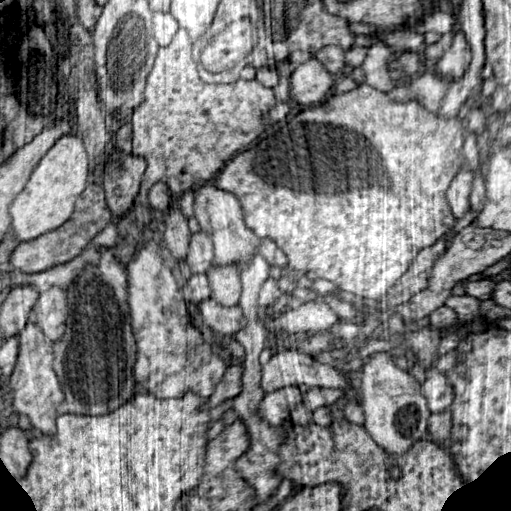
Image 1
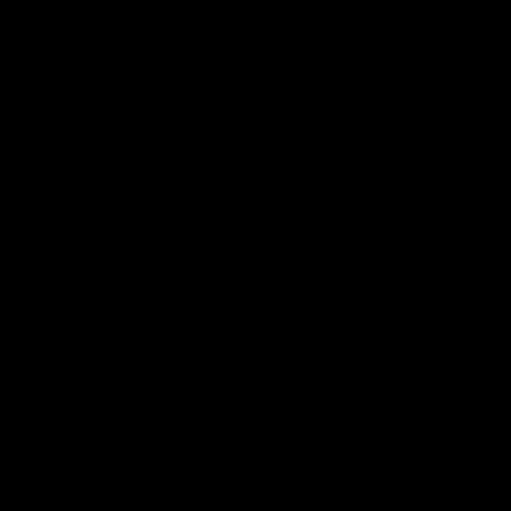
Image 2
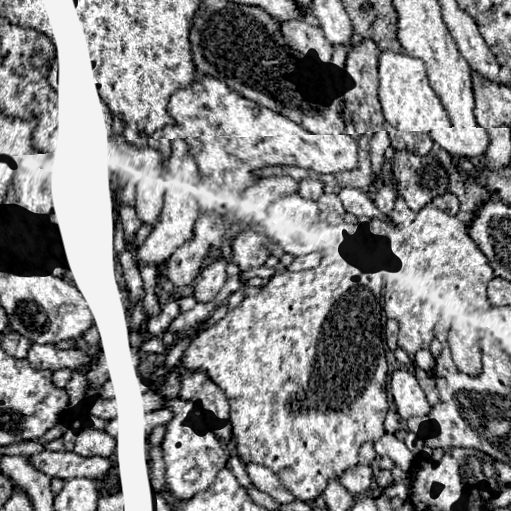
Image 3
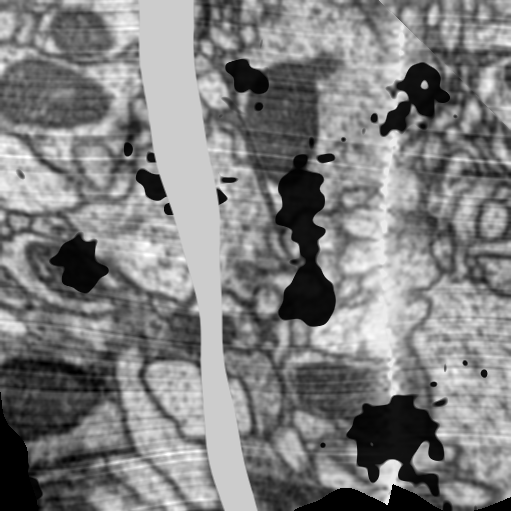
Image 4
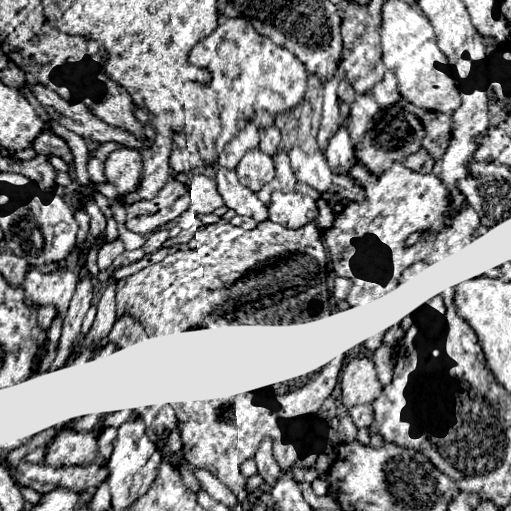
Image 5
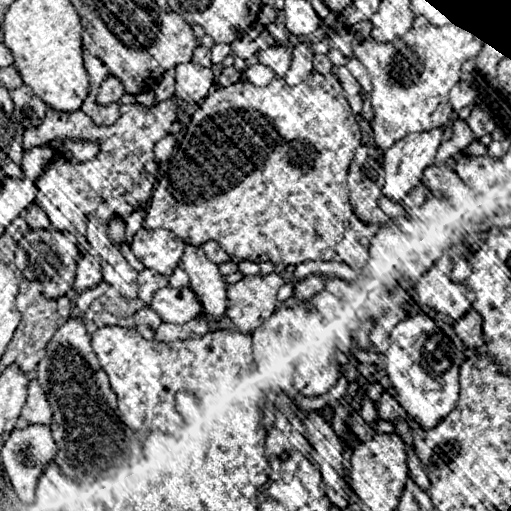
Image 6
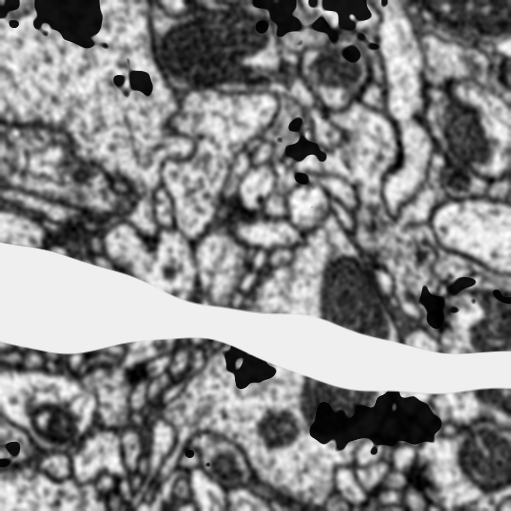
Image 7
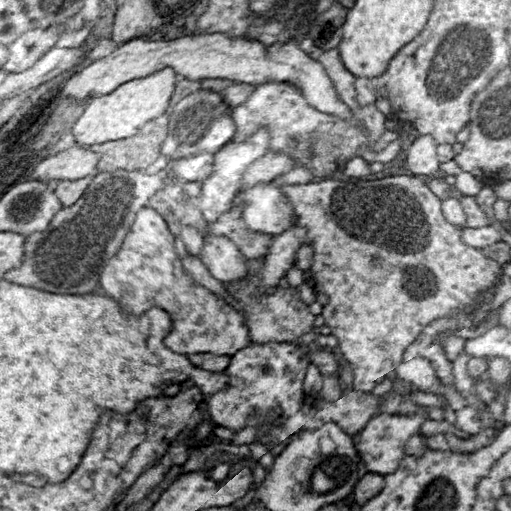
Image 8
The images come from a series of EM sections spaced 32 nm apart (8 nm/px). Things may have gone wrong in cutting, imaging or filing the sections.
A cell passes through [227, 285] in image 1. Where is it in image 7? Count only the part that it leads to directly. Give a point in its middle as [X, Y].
[255, 186]

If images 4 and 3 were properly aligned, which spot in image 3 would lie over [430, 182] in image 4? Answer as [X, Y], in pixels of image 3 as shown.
[219, 256]

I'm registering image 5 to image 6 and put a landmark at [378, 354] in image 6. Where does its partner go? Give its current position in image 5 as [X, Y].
[76, 206]

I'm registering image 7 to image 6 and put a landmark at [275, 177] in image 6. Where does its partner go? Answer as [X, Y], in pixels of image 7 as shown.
[283, 400]

